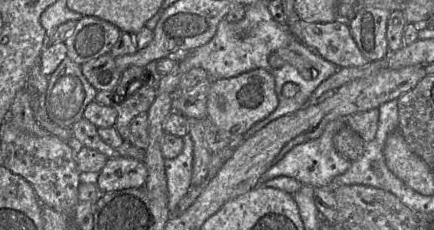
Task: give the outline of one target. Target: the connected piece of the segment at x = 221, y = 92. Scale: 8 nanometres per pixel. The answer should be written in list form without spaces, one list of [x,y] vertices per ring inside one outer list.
[[[254,69],[228,79],[212,81],[207,99],[207,117],[219,128],[241,136],[256,122],[267,117],[278,105],[273,75],[265,69]]]

